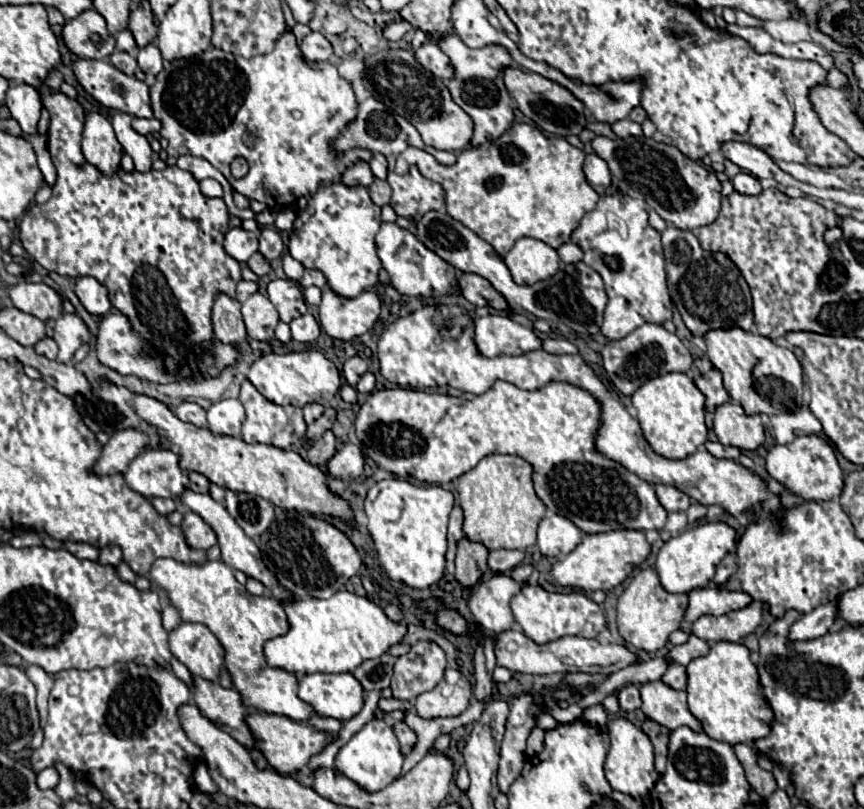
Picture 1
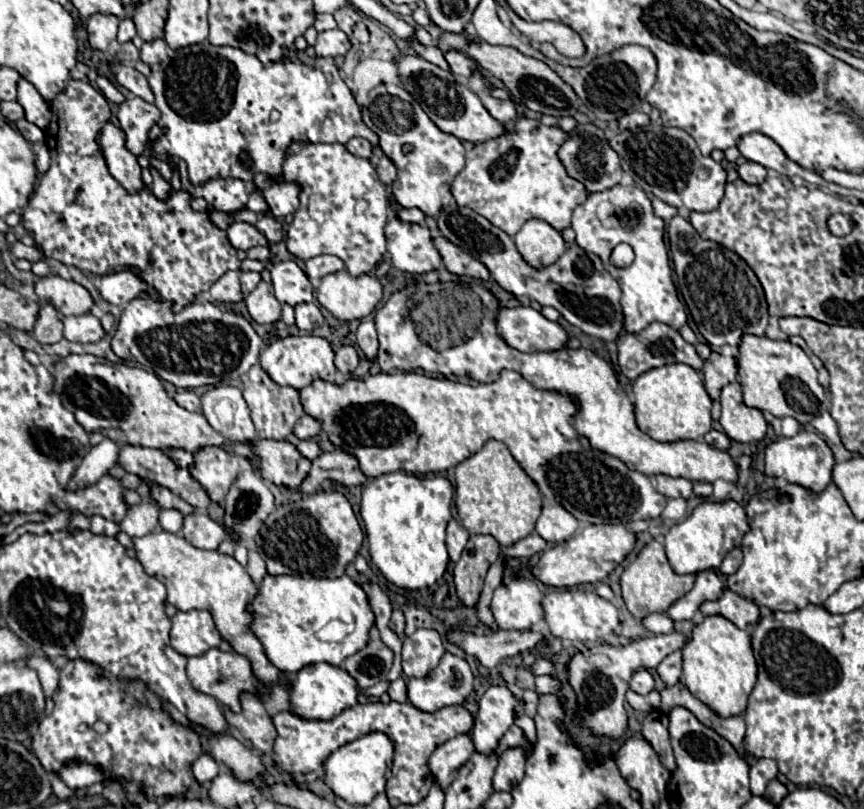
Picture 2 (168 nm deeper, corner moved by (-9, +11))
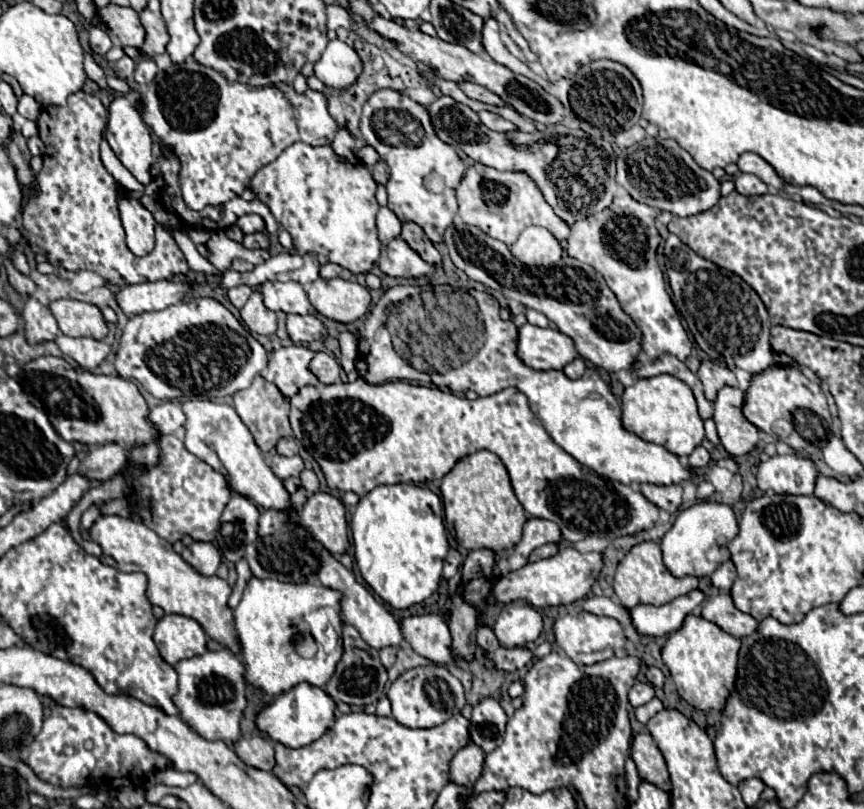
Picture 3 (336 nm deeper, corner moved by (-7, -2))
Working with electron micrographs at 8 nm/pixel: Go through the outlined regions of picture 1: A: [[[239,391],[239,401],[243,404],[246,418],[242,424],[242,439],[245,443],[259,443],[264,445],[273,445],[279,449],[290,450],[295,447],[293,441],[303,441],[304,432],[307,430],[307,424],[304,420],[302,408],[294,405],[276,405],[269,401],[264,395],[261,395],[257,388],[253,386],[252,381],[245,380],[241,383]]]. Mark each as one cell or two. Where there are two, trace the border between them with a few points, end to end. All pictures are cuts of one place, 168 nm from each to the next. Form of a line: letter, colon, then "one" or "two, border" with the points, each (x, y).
A: one

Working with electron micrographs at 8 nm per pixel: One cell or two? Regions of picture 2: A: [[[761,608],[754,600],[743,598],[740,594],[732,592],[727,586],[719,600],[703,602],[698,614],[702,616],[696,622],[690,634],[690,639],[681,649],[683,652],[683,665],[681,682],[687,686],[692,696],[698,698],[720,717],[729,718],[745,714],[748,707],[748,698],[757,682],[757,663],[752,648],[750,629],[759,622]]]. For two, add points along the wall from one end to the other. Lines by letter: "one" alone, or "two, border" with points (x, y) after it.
A: two, border (702, 617), (721, 615), (741, 629), (749, 630)

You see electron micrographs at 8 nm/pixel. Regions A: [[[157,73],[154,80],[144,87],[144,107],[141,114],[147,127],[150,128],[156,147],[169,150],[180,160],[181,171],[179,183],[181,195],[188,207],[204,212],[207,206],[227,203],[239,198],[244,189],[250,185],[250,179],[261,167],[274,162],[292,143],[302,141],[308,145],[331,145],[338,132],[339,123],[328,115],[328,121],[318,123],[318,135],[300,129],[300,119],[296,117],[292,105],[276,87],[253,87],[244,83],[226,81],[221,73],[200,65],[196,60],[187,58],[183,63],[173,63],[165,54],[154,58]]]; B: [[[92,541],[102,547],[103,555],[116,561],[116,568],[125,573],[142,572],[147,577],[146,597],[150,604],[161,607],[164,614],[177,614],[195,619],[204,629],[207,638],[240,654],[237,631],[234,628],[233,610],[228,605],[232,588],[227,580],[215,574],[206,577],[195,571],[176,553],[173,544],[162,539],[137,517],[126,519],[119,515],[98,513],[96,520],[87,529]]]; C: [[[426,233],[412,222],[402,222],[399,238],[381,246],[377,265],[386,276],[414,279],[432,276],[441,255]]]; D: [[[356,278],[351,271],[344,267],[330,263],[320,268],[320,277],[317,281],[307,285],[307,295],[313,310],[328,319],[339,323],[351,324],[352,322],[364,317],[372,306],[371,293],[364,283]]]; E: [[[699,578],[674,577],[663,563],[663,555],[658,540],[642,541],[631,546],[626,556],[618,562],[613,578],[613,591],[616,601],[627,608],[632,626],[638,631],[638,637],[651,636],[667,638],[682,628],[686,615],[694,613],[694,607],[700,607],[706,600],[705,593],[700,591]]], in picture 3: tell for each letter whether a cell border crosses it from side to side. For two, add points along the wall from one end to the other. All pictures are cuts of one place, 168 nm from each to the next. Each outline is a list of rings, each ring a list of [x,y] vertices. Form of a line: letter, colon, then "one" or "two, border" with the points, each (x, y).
A: one
B: one
C: two, border (399, 238), (417, 252), (434, 266)
D: two, border (320, 277), (338, 277), (356, 279)
E: two, border (697, 588), (676, 596), (664, 604), (641, 603), (627, 609)

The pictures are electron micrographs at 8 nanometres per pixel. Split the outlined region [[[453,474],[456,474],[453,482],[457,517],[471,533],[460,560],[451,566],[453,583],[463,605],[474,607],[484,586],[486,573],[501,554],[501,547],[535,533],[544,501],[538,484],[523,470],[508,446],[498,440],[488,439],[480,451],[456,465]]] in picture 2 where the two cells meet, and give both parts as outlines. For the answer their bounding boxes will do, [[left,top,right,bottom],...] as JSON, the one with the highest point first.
[[453,439,544,547],[452,534,501,607]]

